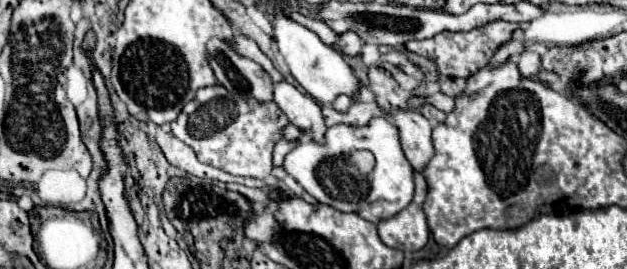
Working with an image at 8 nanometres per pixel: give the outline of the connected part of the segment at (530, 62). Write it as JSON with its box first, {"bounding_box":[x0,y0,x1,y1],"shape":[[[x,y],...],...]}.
{"bounding_box":[517,50,541,78],"shape":[[[525,50],[525,52],[517,58],[517,66],[519,66],[519,70],[521,70],[521,74],[523,74],[525,78],[537,76],[537,72],[541,70],[539,54],[533,52],[533,50]]]}

